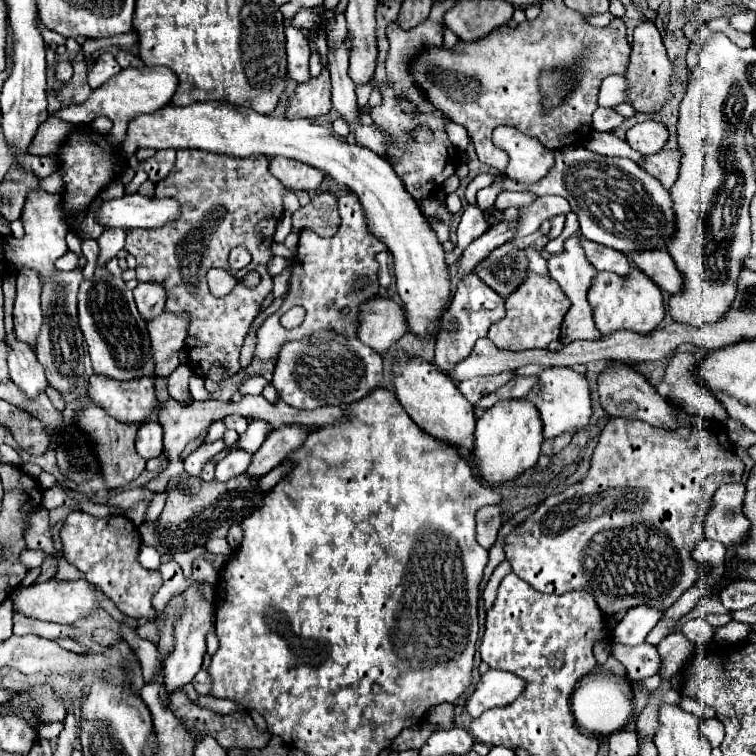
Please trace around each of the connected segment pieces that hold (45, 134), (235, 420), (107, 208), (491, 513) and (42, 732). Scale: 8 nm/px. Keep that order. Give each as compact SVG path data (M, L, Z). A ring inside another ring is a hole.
M48 117L36 131L36 137L28 149L28 153L32 155L52 155L54 149L60 147L60 143L66 139L66 135L70 133L70 123L56 119L56 117Z
M230 415L230 417L226 417L226 419L224 419L224 425L226 425L228 429L234 429L234 431L238 431L238 433L244 433L244 431L246 431L246 425L248 425L248 421L246 421L244 417Z
M138 193L104 201L96 213L102 225L120 229L160 229L166 223L176 223L180 215L182 207L176 199L142 197Z
M482 507L476 513L476 539L484 549L490 549L496 541L498 529L502 525L498 507Z
M46 723L46 725L41 725L38 728L37 733L40 738L54 741L54 739L60 735L61 731L62 723Z

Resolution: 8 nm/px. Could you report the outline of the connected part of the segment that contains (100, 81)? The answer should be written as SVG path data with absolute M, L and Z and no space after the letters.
M102 53L102 55L96 59L92 71L88 73L88 83L90 83L92 89L98 89L98 87L102 87L106 81L110 81L112 77L116 77L120 71L122 71L122 69L120 69L120 65L116 63L116 57L114 57L112 53Z

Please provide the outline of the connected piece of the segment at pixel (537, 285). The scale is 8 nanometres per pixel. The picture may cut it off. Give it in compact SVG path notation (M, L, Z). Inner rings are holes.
M526 271L526 281L506 297L506 315L504 319L496 321L488 335L490 341L498 349L508 351L524 351L524 349L548 349L548 343L560 339L560 327L564 315L570 309L568 297L562 293L560 285L546 275Z

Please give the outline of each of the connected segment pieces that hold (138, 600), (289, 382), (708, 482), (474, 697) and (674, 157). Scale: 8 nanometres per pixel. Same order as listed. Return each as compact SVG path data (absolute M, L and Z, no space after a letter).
M74 511L66 517L62 529L62 553L70 565L80 569L86 581L98 585L106 597L114 601L114 605L128 617L156 621L158 613L152 607L152 597L162 587L160 571L144 569L138 561L140 553L140 533L132 525L132 521L124 515L108 515L108 517L92 517L82 511Z
M334 331L314 333L310 339L284 345L278 355L272 385L280 399L296 409L348 405L366 397L382 379L382 357L360 339L342 337Z
M680 413L678 417L680 417L682 425L688 425L688 427L680 427L678 431L664 431L664 429L652 427L652 425L638 421L638 419L624 419L624 417L610 419L606 423L602 435L600 435L600 441L598 441L594 453L592 453L592 463L590 463L590 469L584 475L584 479L570 485L566 491L548 497L544 503L540 503L540 507L536 509L536 513L532 517L528 517L524 523L520 523L508 535L504 551L506 551L506 559L512 565L512 571L520 579L526 579L536 591L542 591L542 593L562 595L568 591L594 591L596 605L600 607L600 611L606 617L612 617L620 611L628 611L630 607L636 607L636 605L648 605L648 607L656 607L660 611L666 611L674 601L680 599L680 595L684 591L688 591L692 585L696 585L702 571L700 571L700 563L692 557L692 551L694 551L696 543L702 539L702 521L704 521L704 517L712 505L712 495L720 485L730 483L730 481L740 481L744 465L736 457L736 451L732 449L722 425L718 425L710 419L688 415L688 413Z
M490 669L480 677L476 691L466 699L466 709L472 717L480 717L484 711L506 707L514 703L524 685L526 683L520 677L514 677L510 671Z
M672 149L672 151L660 151L656 155L646 157L642 163L638 163L646 173L650 173L652 177L656 177L666 189L670 189L674 185L674 181L678 179L678 169L680 169L680 149Z

